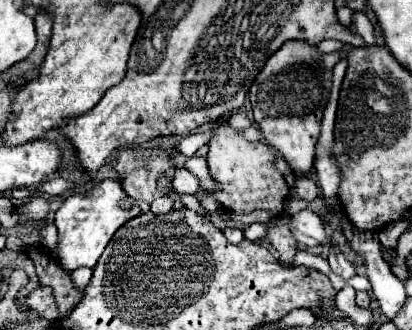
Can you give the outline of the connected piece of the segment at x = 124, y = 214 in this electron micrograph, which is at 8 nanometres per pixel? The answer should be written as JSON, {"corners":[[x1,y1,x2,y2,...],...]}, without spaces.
{"corners":[[103,180,95,184,85,196,67,198,55,214,54,224,59,234,57,250,53,252,55,260,65,272,73,272,77,268,95,268,99,256,105,246,113,238,113,234,131,218,139,216,141,208,137,200,129,198,117,180]]}

